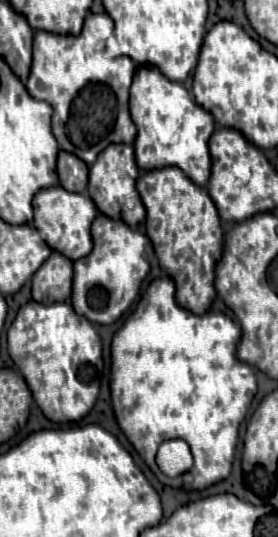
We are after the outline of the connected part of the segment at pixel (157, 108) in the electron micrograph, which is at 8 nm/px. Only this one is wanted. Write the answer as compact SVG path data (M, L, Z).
M143 65L133 77L129 109L131 119L137 125L137 139L133 147L141 171L175 165L185 171L193 183L207 185L211 177L209 139L215 131L215 119L189 97L181 83L169 81L157 67Z

